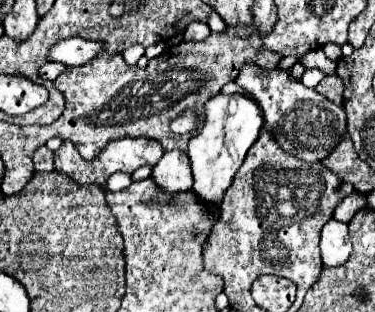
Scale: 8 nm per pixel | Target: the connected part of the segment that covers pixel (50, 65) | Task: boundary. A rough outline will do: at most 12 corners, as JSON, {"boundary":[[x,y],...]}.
{"boundary":[[47,62],[38,75],[43,81],[54,81],[67,66]]}

